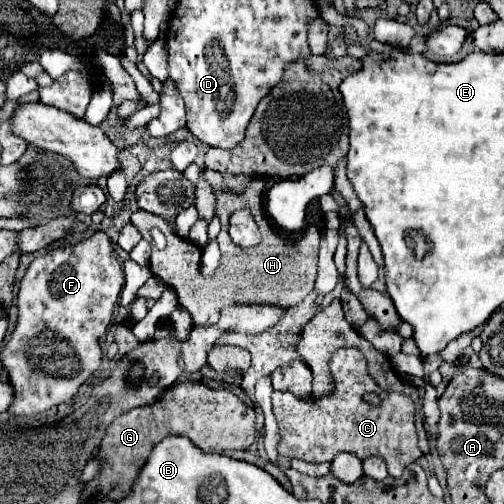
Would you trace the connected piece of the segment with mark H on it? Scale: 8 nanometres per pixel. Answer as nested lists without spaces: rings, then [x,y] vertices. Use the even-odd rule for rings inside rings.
[[[212,170],[204,172],[204,178],[208,178],[208,184],[216,190],[216,214],[222,220],[222,230],[218,234],[218,244],[220,244],[220,266],[212,276],[204,276],[200,272],[200,260],[202,260],[202,250],[192,244],[186,238],[176,236],[164,218],[158,214],[148,214],[146,210],[136,210],[132,214],[132,222],[142,234],[144,240],[150,240],[150,228],[160,228],[164,236],[168,236],[168,248],[164,252],[152,248],[150,256],[150,270],[154,272],[156,278],[160,278],[164,284],[174,288],[178,296],[178,304],[192,316],[194,326],[208,326],[214,324],[220,316],[220,310],[230,304],[264,304],[264,306],[279,306],[288,309],[300,303],[310,292],[316,280],[316,266],[318,266],[318,253],[320,244],[320,233],[314,226],[306,226],[299,238],[289,239],[275,230],[268,224],[266,212],[264,212],[264,192],[266,184],[260,178],[248,180],[248,186],[244,192],[236,194],[230,190],[224,190],[224,178],[221,174],[216,174]],[[236,210],[250,210],[252,216],[256,218],[256,224],[260,226],[262,234],[262,244],[256,248],[240,248],[232,242],[228,234],[230,226],[230,214]]]

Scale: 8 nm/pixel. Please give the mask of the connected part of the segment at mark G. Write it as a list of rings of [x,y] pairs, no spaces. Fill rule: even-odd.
[[[176,382],[162,396],[170,406],[176,406],[176,412],[164,408],[160,402],[144,408],[134,408],[122,416],[118,416],[106,430],[106,436],[100,444],[100,456],[104,458],[104,466],[100,474],[86,484],[84,496],[106,494],[114,500],[120,500],[130,494],[132,482],[138,476],[138,470],[148,460],[148,454],[154,444],[172,434],[184,434],[192,438],[206,452],[224,452],[232,448],[248,448],[256,438],[254,428],[254,410],[244,404],[238,396],[228,390],[208,388],[200,382]]]

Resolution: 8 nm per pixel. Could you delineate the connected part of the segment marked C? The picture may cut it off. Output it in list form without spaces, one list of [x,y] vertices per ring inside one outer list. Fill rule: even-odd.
[[[340,348],[332,352],[330,374],[334,380],[334,392],[328,396],[300,400],[290,392],[272,392],[274,416],[280,428],[278,452],[306,462],[330,462],[334,454],[342,450],[356,454],[360,460],[378,454],[386,460],[390,476],[400,478],[402,470],[422,456],[416,444],[414,402],[410,396],[380,390],[366,370],[366,358],[356,348]],[[366,392],[378,394],[380,406],[368,404],[364,400]]]

